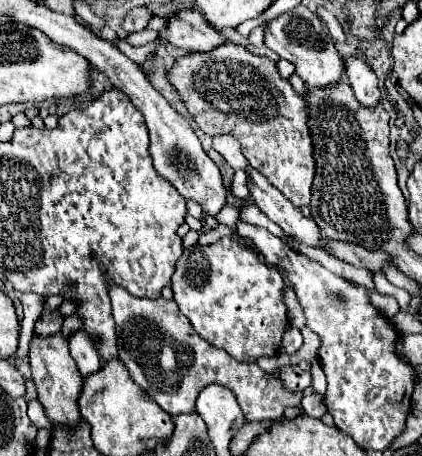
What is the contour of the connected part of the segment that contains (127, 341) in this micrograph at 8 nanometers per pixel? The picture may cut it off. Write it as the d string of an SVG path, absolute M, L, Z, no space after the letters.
M120 286L110 288L112 314L116 320L120 360L128 368L132 380L146 390L154 402L170 416L192 412L200 390L212 382L230 388L248 422L276 420L284 416L284 408L300 406L302 392L288 390L280 378L266 374L258 364L240 364L220 348L206 344L198 332L180 316L174 300L134 298Z

